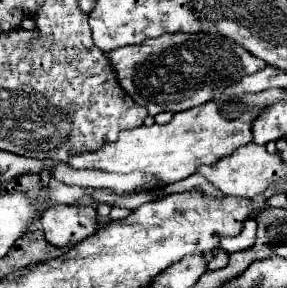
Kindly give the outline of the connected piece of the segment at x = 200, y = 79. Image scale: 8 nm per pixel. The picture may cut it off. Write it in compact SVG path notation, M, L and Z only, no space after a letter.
M162 34L136 46L122 46L108 52L122 88L136 104L146 106L150 116L160 112L182 112L214 98L216 90L236 84L240 78L266 68L264 60L240 48L234 40L216 34Z

